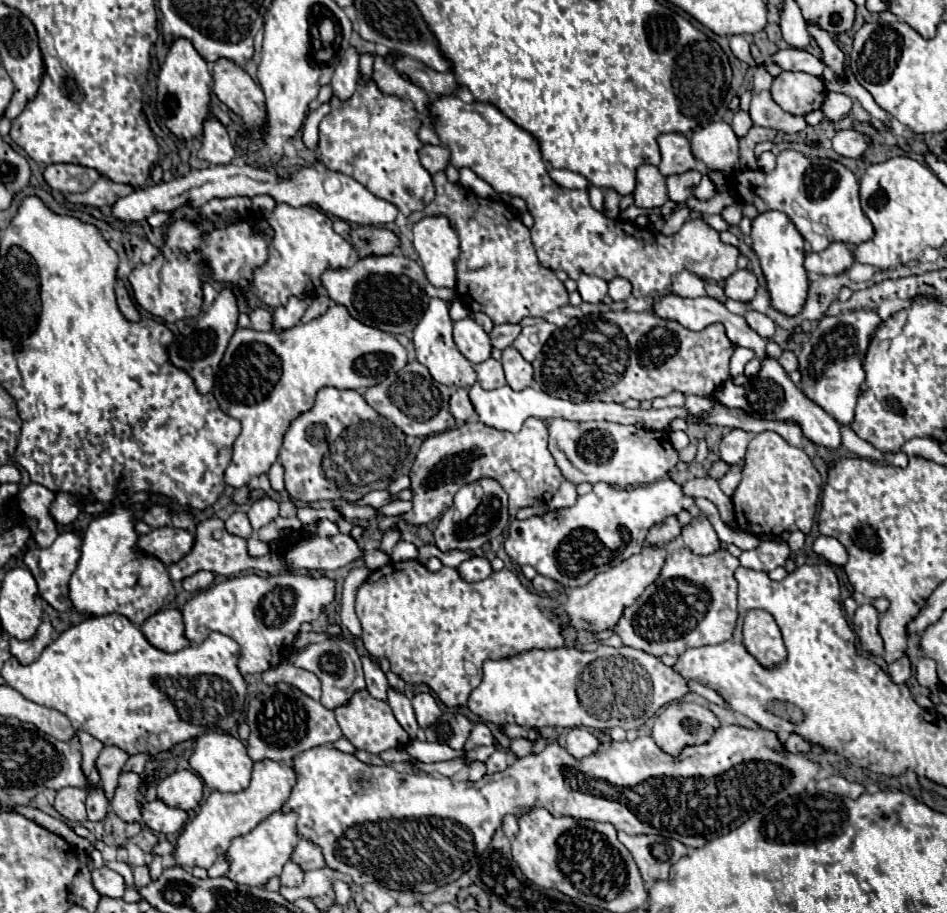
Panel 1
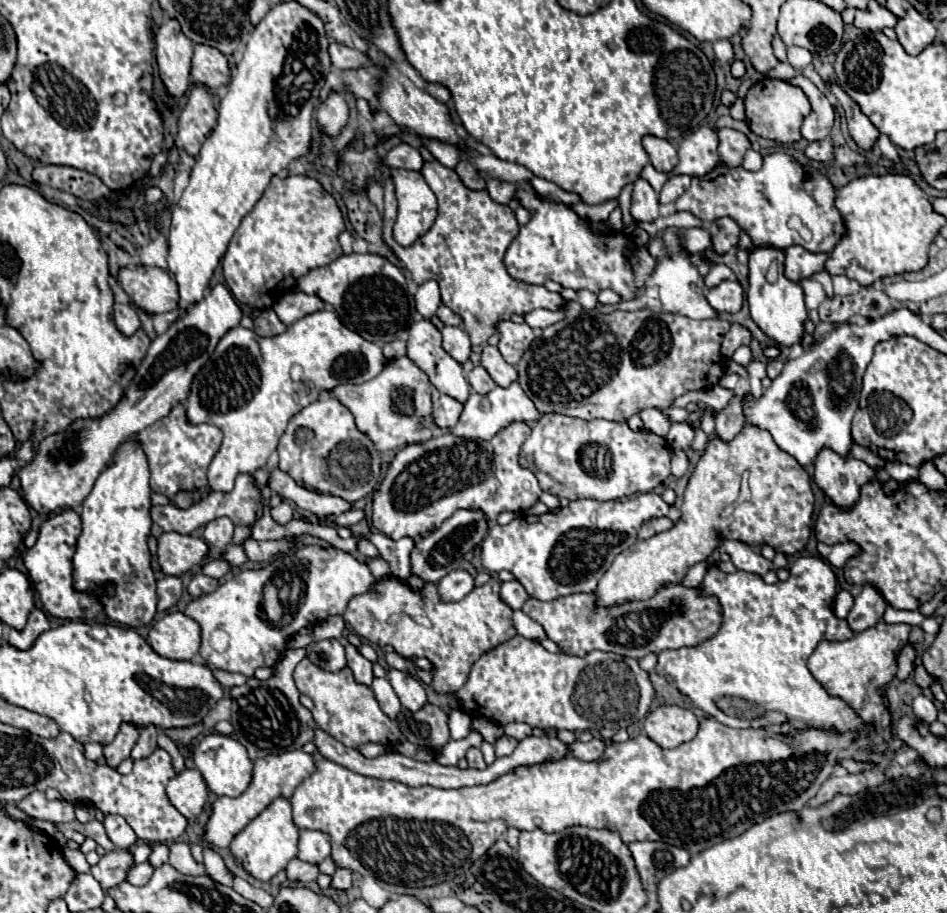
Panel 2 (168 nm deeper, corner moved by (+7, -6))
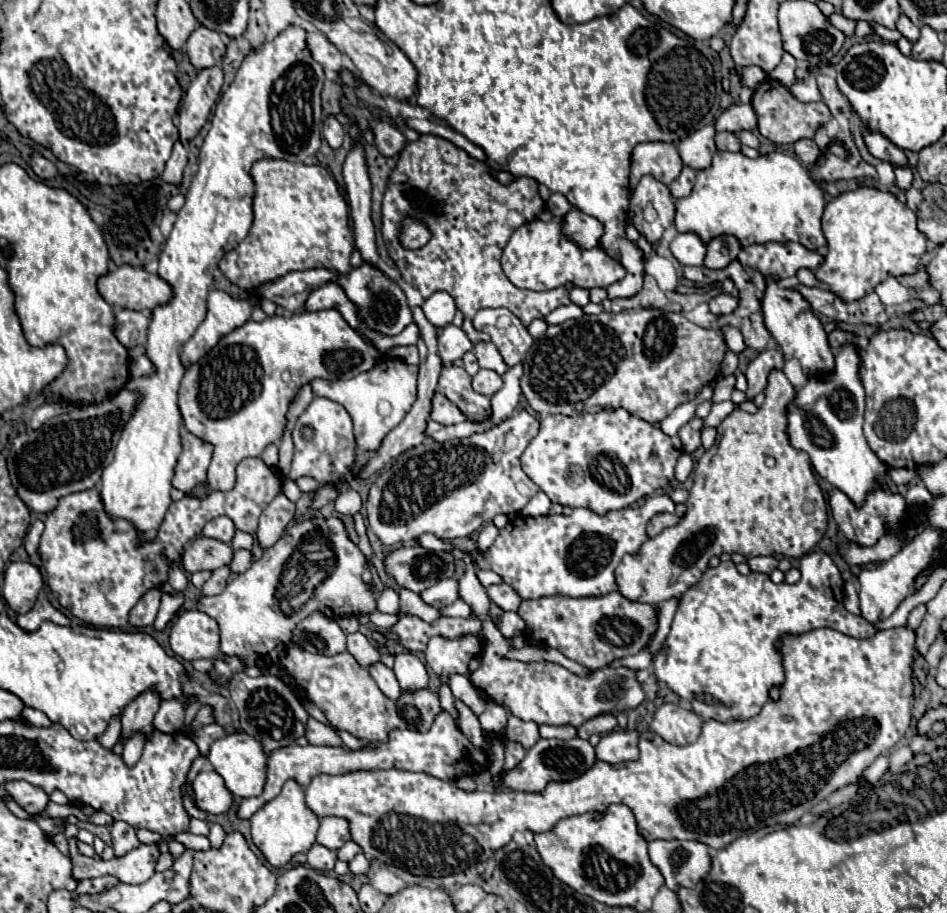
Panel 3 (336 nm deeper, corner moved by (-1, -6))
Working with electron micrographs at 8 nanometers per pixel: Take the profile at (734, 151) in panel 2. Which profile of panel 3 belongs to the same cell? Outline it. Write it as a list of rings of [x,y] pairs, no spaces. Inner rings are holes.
[[[716,132],[714,136],[716,148],[718,150],[728,150],[728,152],[740,152],[740,142],[732,132]]]

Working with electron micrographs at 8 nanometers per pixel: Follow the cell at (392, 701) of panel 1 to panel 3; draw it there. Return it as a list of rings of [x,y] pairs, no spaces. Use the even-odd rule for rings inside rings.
[[[376,662],[376,664],[370,664],[368,666],[368,672],[370,672],[370,676],[374,678],[374,682],[378,684],[378,688],[388,696],[388,698],[392,698],[392,700],[398,700],[398,696],[400,696],[400,686],[398,686],[398,680],[396,680],[396,676],[394,676],[394,672],[388,668],[388,666],[384,666],[382,662]]]

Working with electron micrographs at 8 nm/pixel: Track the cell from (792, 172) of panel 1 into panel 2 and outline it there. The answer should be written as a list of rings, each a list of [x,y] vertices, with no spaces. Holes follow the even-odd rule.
[[[774,152],[764,158],[764,166],[758,172],[748,172],[742,166],[728,168],[718,164],[710,174],[692,178],[692,186],[680,196],[676,210],[688,210],[704,222],[730,216],[750,234],[754,244],[768,244],[776,248],[802,246],[810,252],[832,252],[836,240],[844,236],[844,220],[834,206],[836,188],[816,168],[802,166],[786,152]],[[798,216],[802,224],[812,232],[812,242],[804,242],[796,230],[788,228],[788,218]]]

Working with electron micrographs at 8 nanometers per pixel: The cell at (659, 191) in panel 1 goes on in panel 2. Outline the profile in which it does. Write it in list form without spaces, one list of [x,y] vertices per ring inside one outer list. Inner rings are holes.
[[[638,178],[634,182],[634,190],[632,190],[632,216],[636,222],[654,222],[660,214],[658,214],[658,194],[654,192],[654,188],[644,180]]]

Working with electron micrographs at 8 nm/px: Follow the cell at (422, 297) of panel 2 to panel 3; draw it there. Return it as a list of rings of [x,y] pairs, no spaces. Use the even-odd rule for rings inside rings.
[[[436,292],[424,302],[422,310],[424,310],[426,318],[430,320],[430,324],[434,324],[436,328],[444,328],[446,324],[452,322],[452,318],[456,314],[456,304],[450,294]]]

